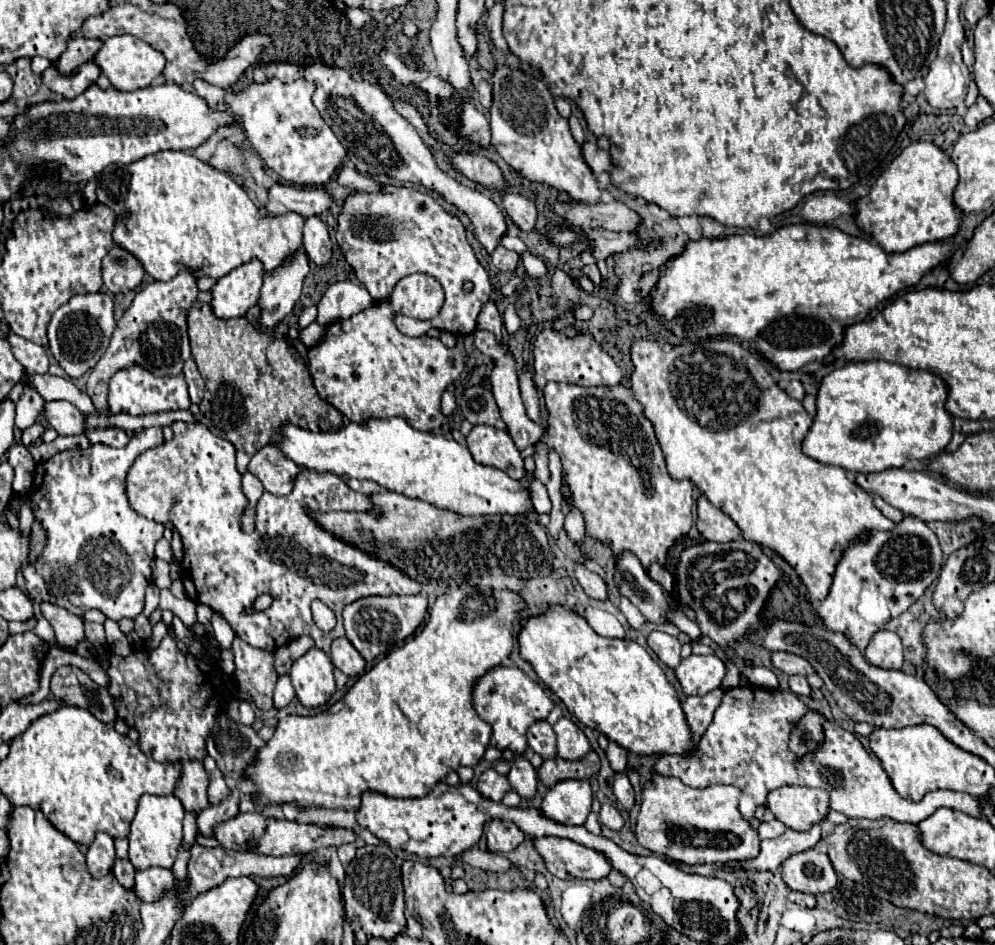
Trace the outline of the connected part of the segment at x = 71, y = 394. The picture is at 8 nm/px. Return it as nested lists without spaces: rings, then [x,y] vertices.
[[[44,373],[44,375],[30,375],[26,381],[32,383],[38,389],[38,393],[42,393],[42,397],[46,401],[64,399],[64,401],[70,401],[72,405],[76,405],[82,413],[96,413],[98,415],[98,411],[94,409],[90,397],[86,393],[82,393],[68,379],[62,379],[62,377],[54,377],[50,373]]]

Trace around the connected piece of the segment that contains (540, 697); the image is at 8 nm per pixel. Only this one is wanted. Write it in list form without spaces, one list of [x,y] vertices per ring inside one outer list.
[[[498,665],[476,679],[472,689],[472,705],[478,711],[480,719],[492,727],[490,745],[500,751],[510,749],[514,755],[524,755],[528,727],[536,721],[544,721],[554,707],[544,689],[516,665]]]

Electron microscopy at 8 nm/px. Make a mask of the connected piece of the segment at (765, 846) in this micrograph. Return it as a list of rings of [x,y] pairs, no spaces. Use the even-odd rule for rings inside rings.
[[[814,825],[806,833],[798,833],[792,829],[786,829],[782,837],[776,839],[762,839],[760,843],[760,853],[754,859],[746,861],[728,861],[722,865],[726,871],[736,871],[736,869],[746,869],[746,871],[774,871],[778,869],[788,857],[812,849],[818,845],[822,833],[820,825]]]

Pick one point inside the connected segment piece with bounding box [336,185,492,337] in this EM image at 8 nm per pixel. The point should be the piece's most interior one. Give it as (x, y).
(385, 236)

